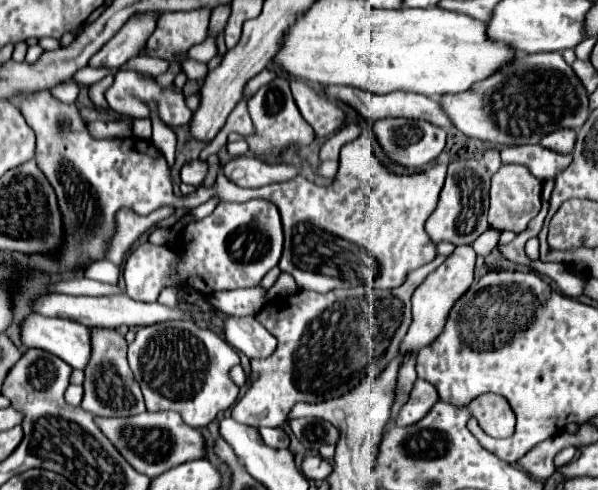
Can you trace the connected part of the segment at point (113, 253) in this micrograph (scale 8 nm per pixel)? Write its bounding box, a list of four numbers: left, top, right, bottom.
[106,207,172,265]

